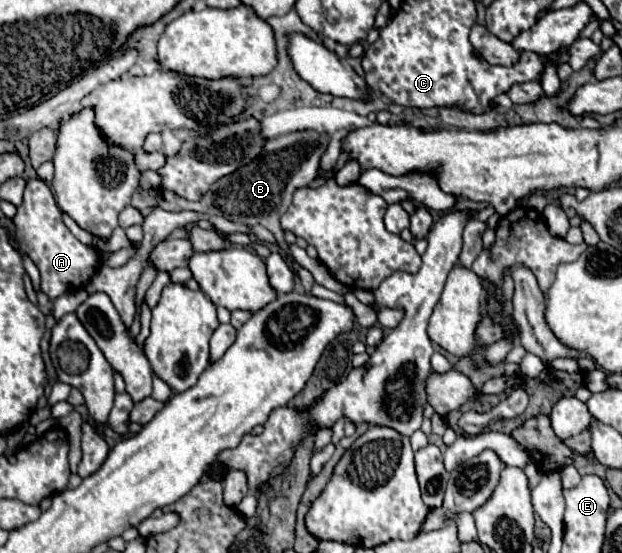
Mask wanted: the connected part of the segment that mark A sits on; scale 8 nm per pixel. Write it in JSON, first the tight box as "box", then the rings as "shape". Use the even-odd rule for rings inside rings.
{"box":[16,180,100,300],"shape":[[[30,180],[24,190],[24,200],[18,206],[16,216],[16,238],[22,252],[30,256],[42,276],[42,292],[54,300],[66,292],[82,290],[88,286],[90,278],[98,272],[100,254],[96,248],[82,244],[62,222],[62,210],[58,208],[50,188],[42,180]]]}

